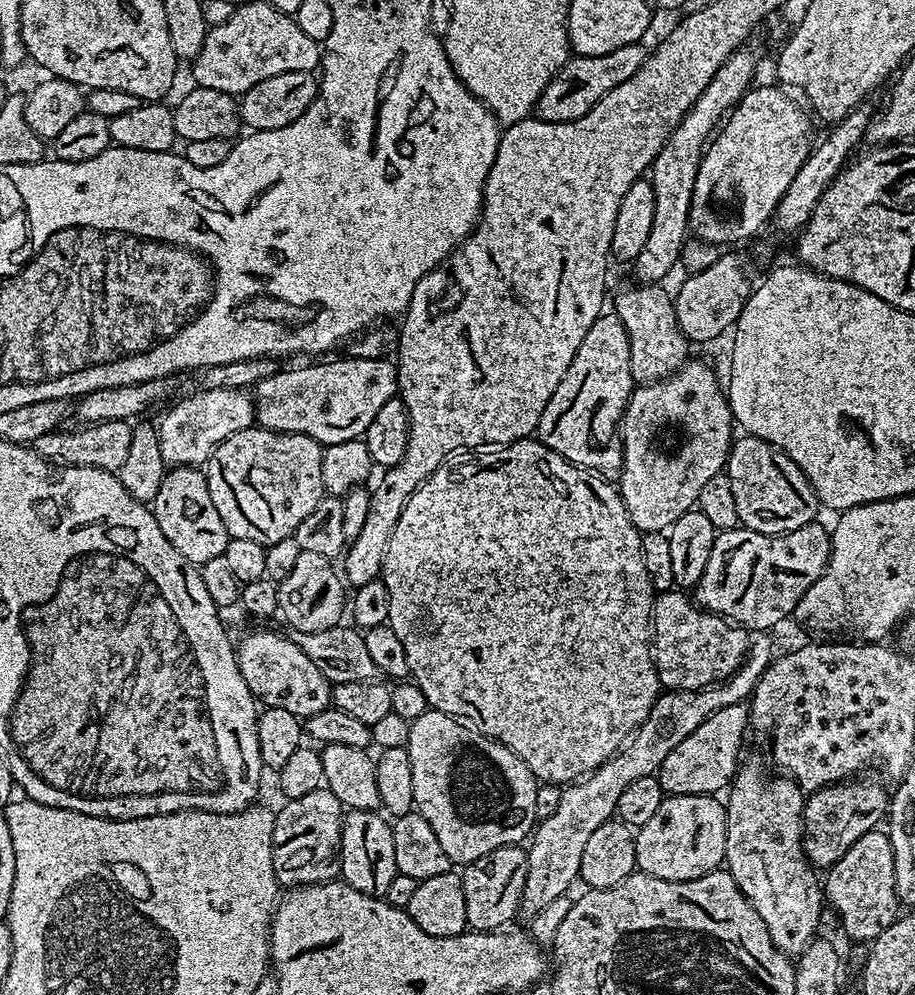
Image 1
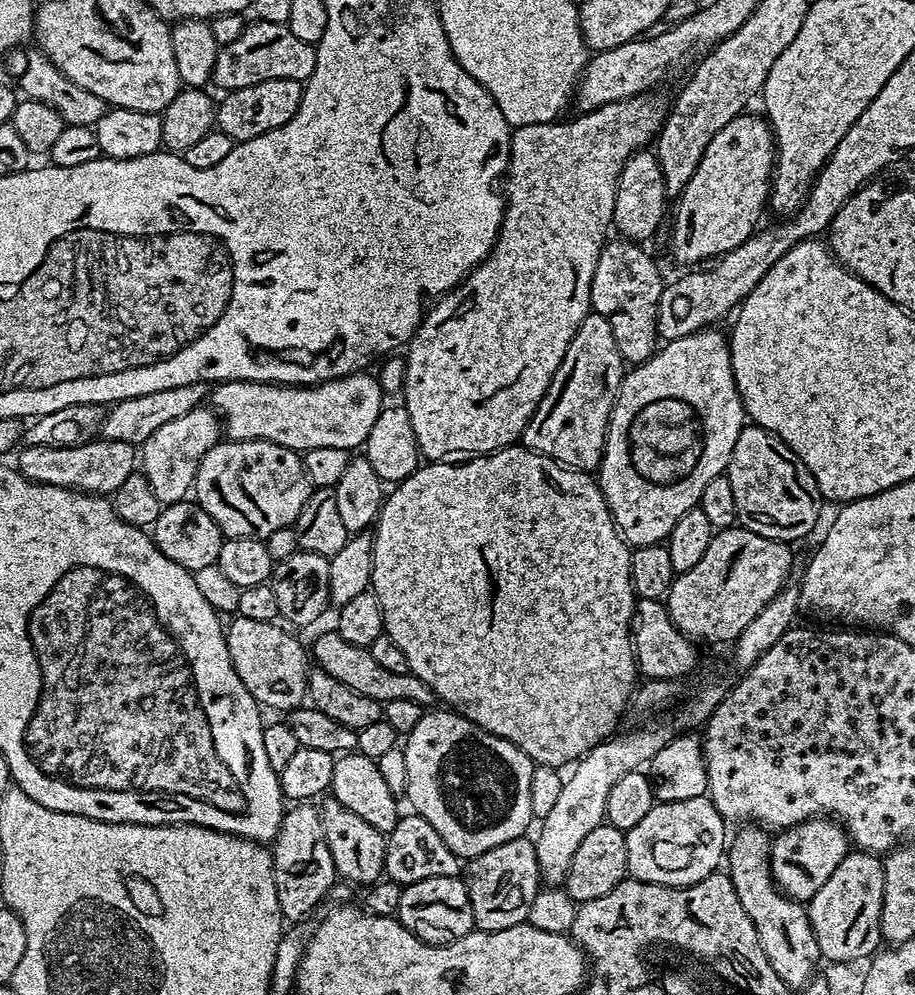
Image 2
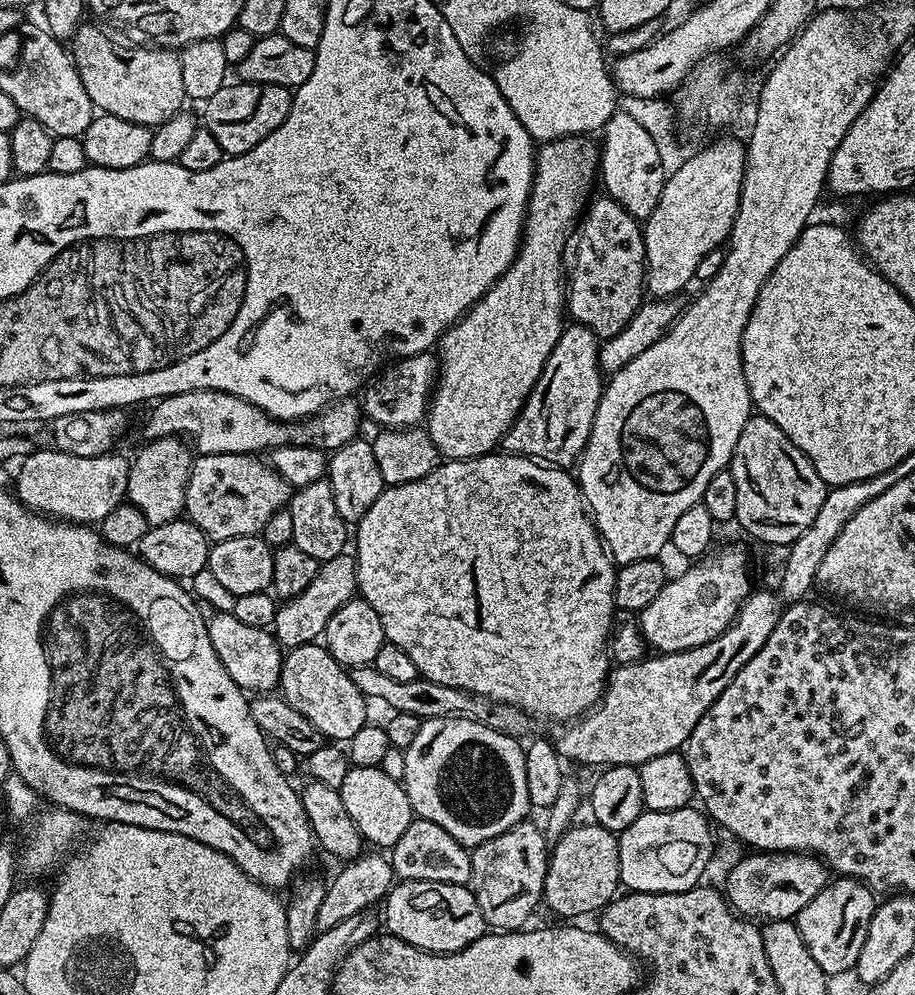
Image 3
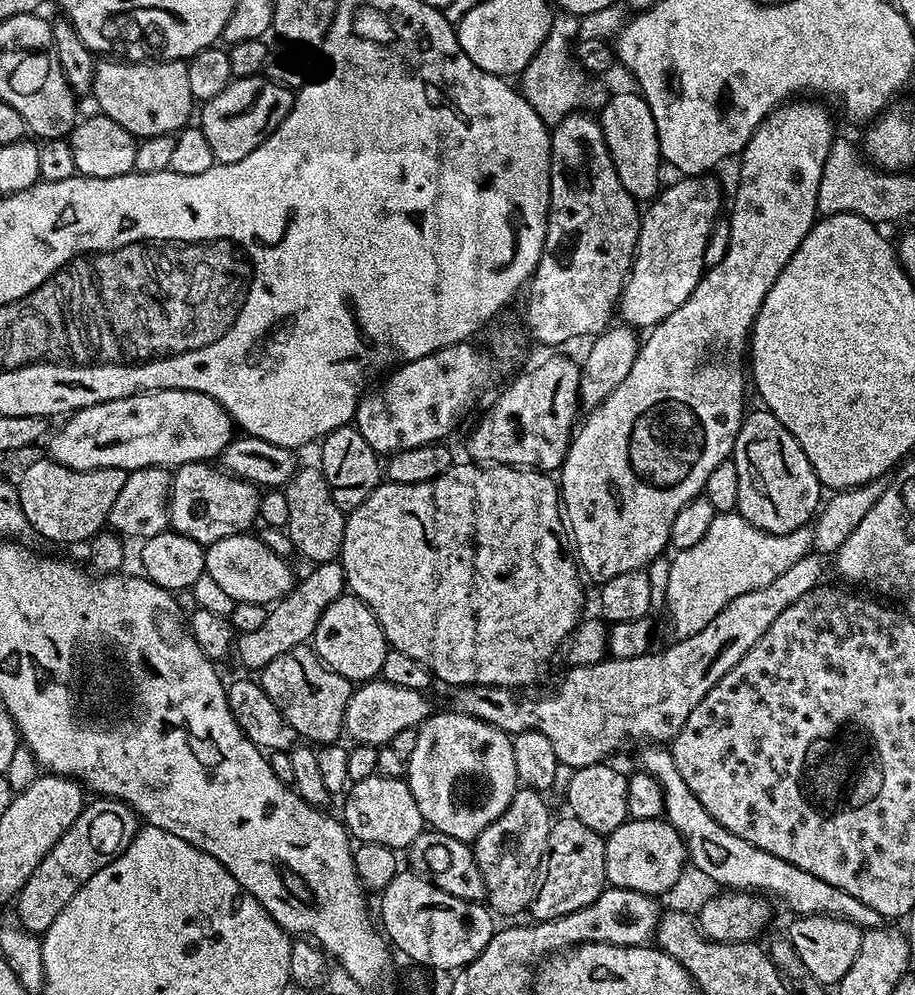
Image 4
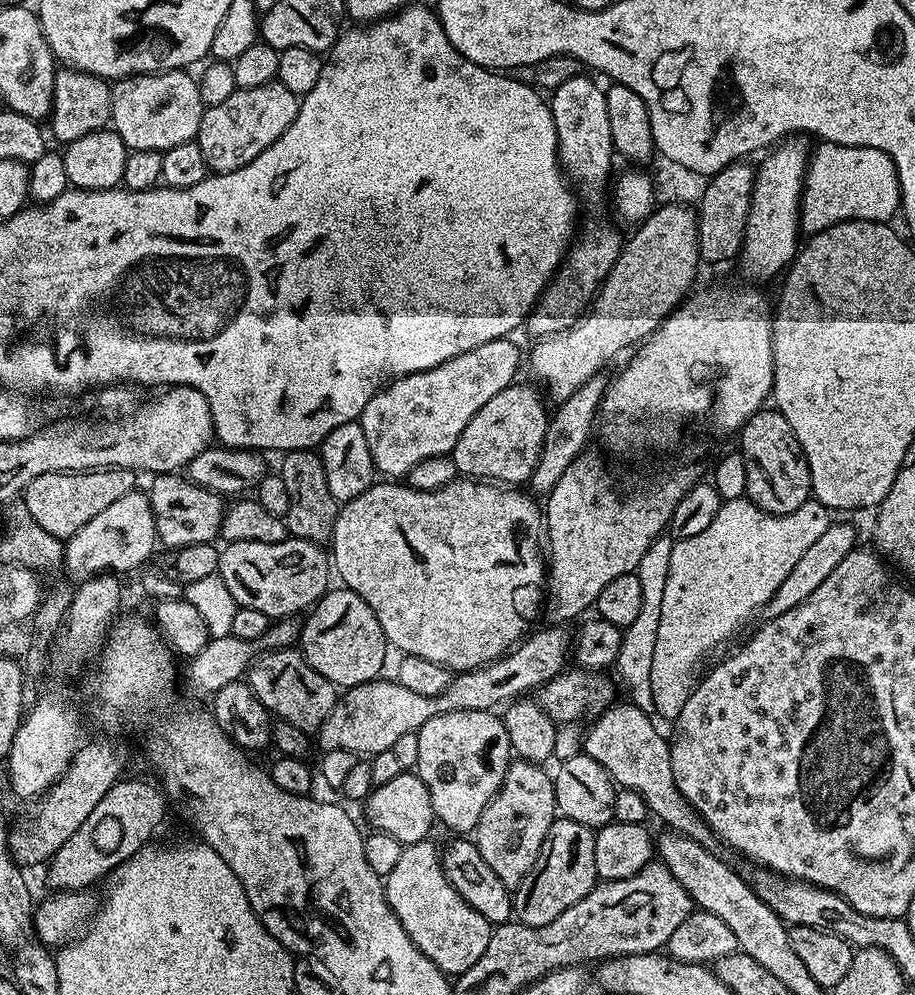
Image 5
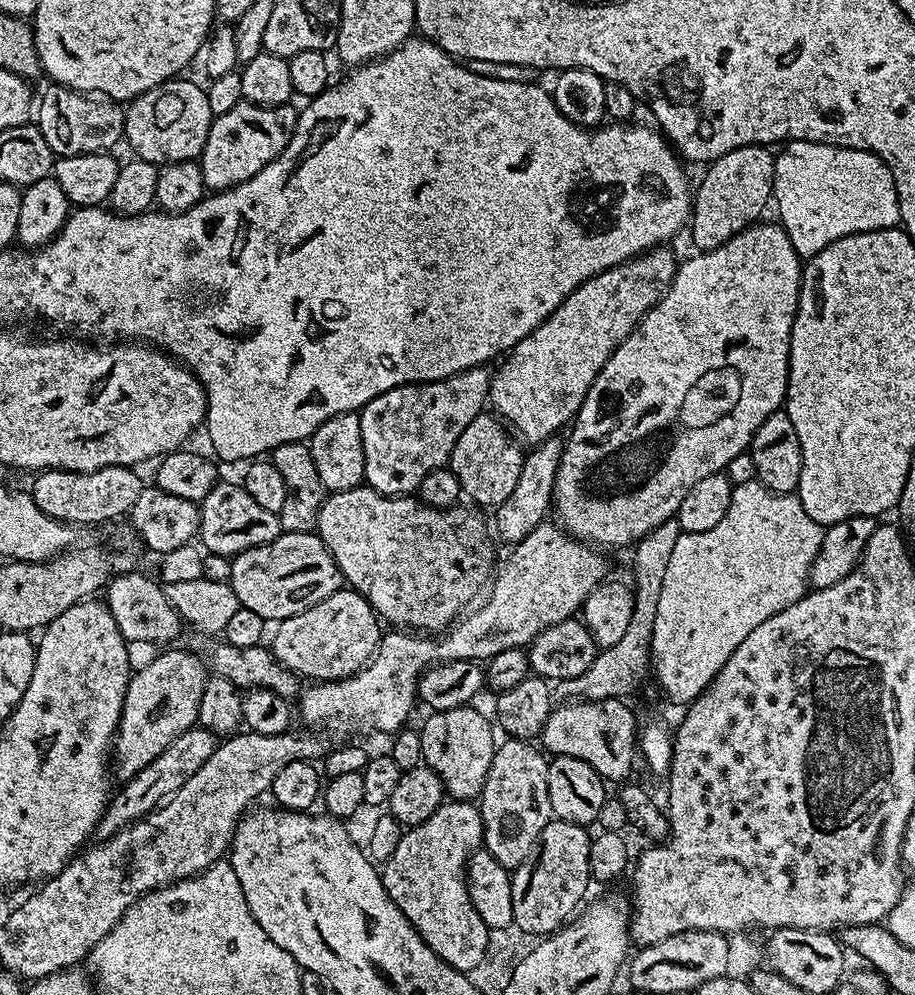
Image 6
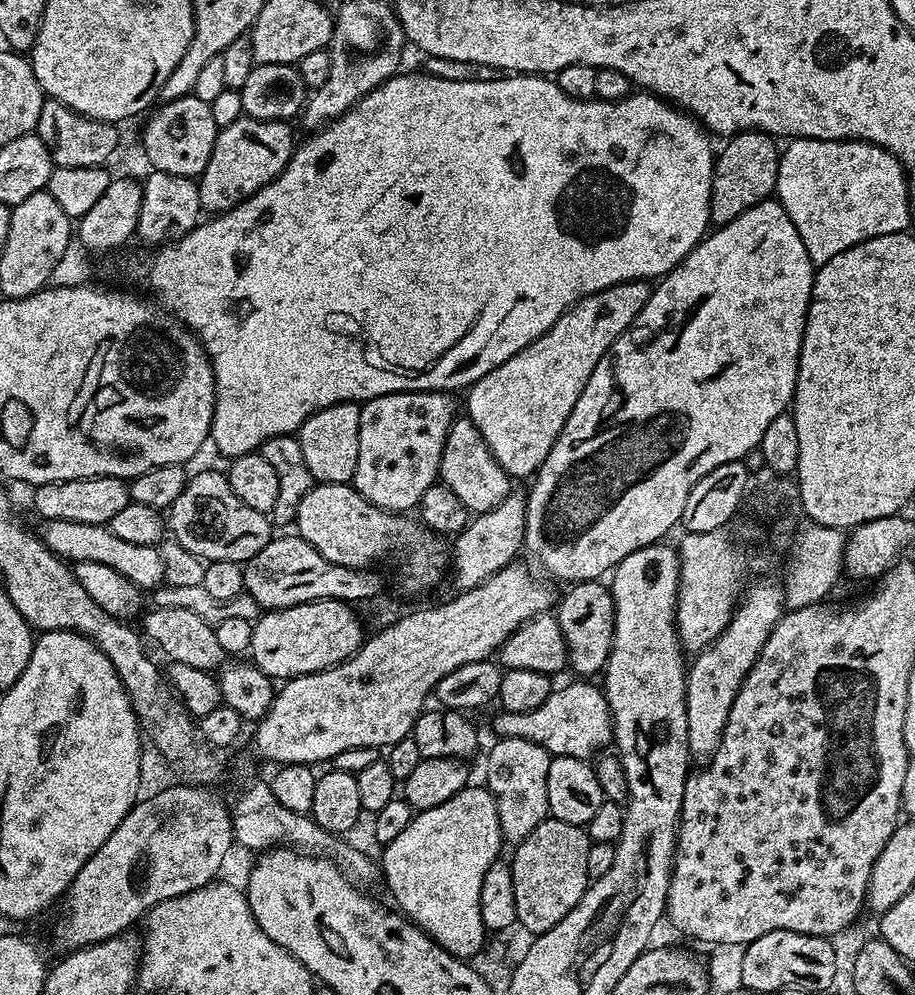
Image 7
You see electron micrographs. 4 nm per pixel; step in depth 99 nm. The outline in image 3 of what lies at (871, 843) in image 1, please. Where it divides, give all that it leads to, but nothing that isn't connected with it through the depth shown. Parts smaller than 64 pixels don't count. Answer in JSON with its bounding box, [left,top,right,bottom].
[794,878,878,977]

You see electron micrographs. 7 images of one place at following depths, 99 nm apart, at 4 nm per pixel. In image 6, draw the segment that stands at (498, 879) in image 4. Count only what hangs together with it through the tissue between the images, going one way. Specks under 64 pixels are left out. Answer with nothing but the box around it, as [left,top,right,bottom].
[478,738,554,870]

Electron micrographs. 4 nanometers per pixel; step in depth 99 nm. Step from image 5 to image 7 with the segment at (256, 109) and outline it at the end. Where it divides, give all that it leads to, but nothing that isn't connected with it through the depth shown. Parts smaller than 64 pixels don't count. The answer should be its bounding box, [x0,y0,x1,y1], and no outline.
[198,116,294,214]

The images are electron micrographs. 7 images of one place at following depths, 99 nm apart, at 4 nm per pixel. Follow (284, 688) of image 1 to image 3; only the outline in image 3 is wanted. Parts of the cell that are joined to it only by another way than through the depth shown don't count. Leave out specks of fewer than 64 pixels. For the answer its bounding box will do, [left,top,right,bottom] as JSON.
[207,612,285,694]

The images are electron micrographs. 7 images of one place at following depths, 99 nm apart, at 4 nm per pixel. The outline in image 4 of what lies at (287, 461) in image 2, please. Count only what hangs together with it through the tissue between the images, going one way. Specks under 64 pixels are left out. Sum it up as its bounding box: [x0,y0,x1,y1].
[168,462,261,545]

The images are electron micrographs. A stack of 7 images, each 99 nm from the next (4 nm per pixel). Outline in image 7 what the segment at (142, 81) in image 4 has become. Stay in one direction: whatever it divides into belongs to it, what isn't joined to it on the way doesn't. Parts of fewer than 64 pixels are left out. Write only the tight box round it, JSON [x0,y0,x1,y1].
[144,94,218,178]

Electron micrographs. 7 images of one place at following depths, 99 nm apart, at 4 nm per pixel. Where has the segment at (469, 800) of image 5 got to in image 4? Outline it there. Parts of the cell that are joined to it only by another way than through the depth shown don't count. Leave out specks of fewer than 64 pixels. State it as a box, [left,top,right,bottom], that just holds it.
[406,710,518,842]

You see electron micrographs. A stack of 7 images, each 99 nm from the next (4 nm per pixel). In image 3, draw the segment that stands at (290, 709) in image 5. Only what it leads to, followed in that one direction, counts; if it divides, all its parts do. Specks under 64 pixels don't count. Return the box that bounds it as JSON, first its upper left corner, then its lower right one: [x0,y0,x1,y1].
[278,642,370,742]

